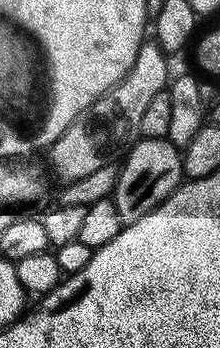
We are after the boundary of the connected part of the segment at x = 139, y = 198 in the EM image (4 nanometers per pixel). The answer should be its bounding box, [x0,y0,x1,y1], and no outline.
[113,137,185,224]

